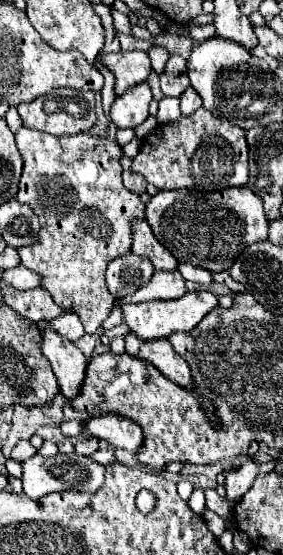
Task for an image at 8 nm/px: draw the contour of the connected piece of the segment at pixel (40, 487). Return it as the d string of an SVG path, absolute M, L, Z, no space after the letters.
M56 453L54 457L42 457L34 455L32 459L22 463L22 483L24 483L24 493L30 499L40 499L48 493L56 491L86 491L86 493L96 493L104 485L104 465L96 463L92 457L86 455L64 455Z

